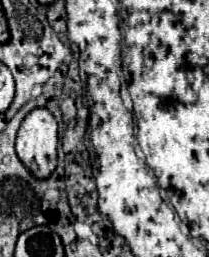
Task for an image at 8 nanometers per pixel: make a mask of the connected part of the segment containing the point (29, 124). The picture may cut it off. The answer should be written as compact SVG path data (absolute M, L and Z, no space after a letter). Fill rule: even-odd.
M39 107L25 115L17 131L17 157L35 177L49 177L57 165L57 121L49 109Z

